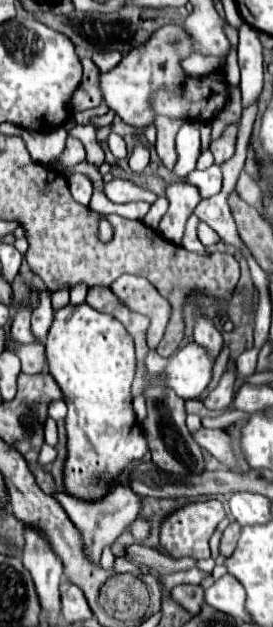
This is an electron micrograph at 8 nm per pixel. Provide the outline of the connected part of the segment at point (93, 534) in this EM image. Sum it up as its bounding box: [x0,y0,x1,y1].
[56,483,142,565]

